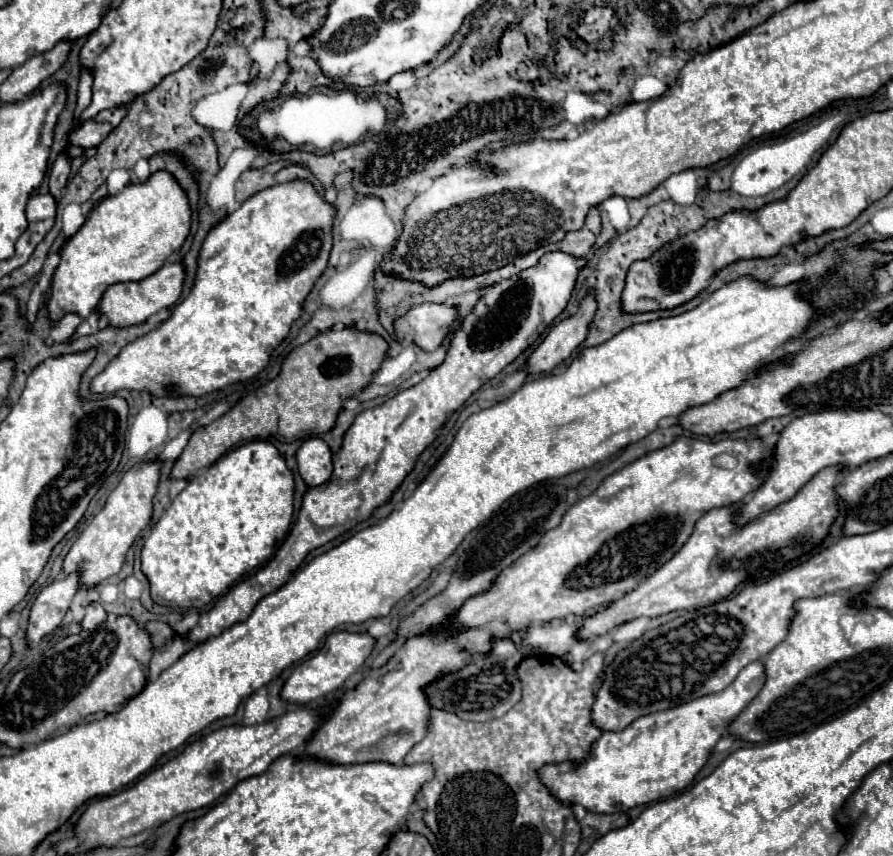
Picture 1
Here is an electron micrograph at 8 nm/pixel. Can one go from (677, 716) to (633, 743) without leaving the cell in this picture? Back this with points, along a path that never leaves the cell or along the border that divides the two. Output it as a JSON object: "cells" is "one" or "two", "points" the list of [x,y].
{"cells":"one","points":[[668,729],[648,744]]}

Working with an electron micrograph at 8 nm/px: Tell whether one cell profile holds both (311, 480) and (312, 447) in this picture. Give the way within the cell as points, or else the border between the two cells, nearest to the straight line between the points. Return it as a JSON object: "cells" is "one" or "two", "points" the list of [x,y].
{"cells":"one","points":[[302,462]]}

